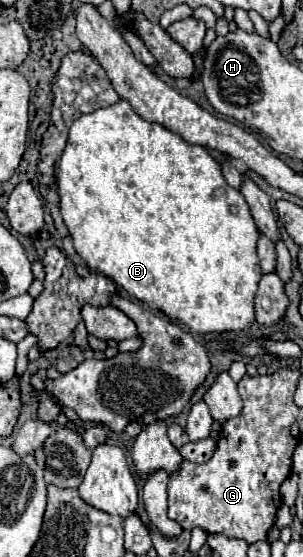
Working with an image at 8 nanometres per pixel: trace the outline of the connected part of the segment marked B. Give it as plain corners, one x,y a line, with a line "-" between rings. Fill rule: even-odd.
118,100
112,106
98,108
90,114
80,116
68,134
66,148
58,162
58,174
56,174
58,194
60,194
60,214
62,220
74,240
76,252
82,256
82,260
88,264
88,268
102,272
104,276
112,278
120,288
124,288
130,296
142,300
150,308
162,310
172,320
178,320
186,324
192,332
224,332
224,330
244,330
254,322
254,294
258,288
258,280
262,276
258,256
256,256
256,240
258,240
258,228
250,216
248,204
244,196
230,188
220,172
218,162
196,144
186,142
176,132
170,132
168,128
146,122
142,116
138,116
132,106
126,100
-
236,206
238,212
230,212
230,208

